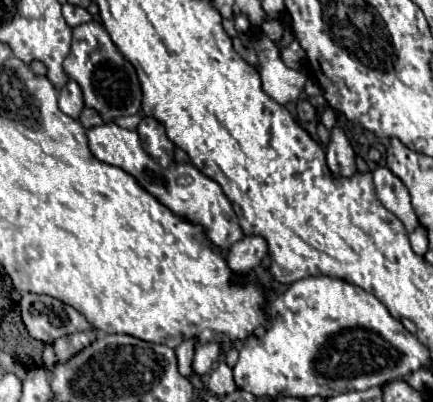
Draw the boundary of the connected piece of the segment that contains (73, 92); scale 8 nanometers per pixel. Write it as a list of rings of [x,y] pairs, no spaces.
[[[68,81],[62,91],[60,91],[60,97],[58,97],[58,105],[60,109],[72,117],[72,119],[78,119],[82,109],[84,109],[84,101],[82,101],[82,91],[78,87],[78,83],[74,81]]]

